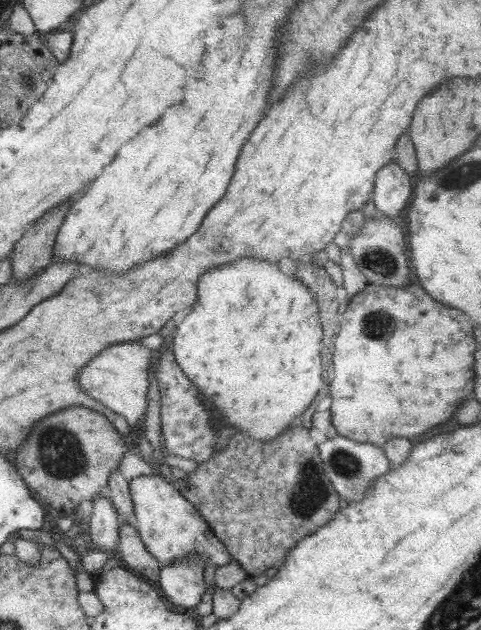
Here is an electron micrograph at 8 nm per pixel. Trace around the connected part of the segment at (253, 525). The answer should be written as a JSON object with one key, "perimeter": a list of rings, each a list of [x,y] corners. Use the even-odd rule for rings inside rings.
{"perimeter":[[[302,426],[287,428],[273,440],[257,440],[247,432],[238,432],[218,448],[206,462],[198,463],[194,472],[188,474],[185,482],[190,487],[181,488],[182,496],[194,504],[194,508],[204,516],[215,536],[223,542],[232,559],[244,571],[263,574],[268,568],[280,568],[284,556],[300,538],[330,523],[343,505],[340,496],[324,471],[320,459],[319,446],[312,440],[310,429]]]}

